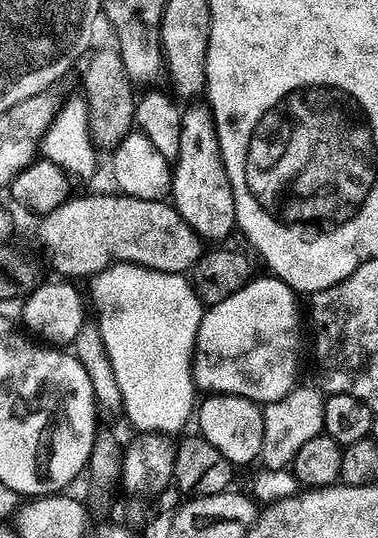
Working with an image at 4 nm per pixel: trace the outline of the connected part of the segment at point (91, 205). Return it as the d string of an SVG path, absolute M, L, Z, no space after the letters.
M78 194L69 198L66 203L54 208L53 211L46 213L42 217L43 220L39 224L39 236L43 239L44 244L48 250L51 251L51 264L60 272L60 277L75 278L71 276L84 276L90 278L97 275L101 270L105 270L109 265L116 262L124 262L126 264L141 264L146 268L152 268L158 272L177 272L180 274L190 273L191 269L195 267L195 263L203 257L205 251L205 240L202 236L195 232L193 226L189 226L189 222L185 222L185 218L181 218L181 214L175 208L174 203L168 202L166 199L162 200L146 200L145 198L137 198L127 196L124 194L116 194L117 196L81 196Z

